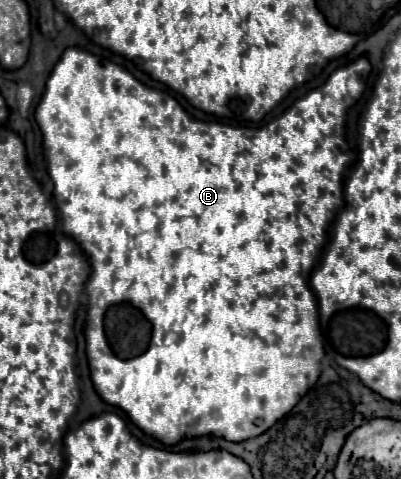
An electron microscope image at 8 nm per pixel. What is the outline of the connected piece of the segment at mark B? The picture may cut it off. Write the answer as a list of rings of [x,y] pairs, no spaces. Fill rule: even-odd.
[[[68,48],[54,66],[46,82],[46,92],[36,106],[36,122],[42,130],[48,174],[54,182],[52,204],[58,212],[62,232],[80,244],[92,268],[92,278],[86,284],[88,318],[84,326],[90,378],[102,400],[124,410],[128,418],[148,436],[166,446],[198,436],[226,438],[230,442],[250,440],[286,416],[318,380],[324,346],[318,326],[318,302],[310,290],[310,274],[316,258],[322,254],[326,226],[338,208],[342,208],[342,174],[348,162],[348,156],[340,150],[340,144],[344,144],[344,116],[350,102],[360,98],[370,70],[370,62],[362,56],[352,64],[334,70],[328,82],[298,100],[286,114],[270,124],[260,128],[234,128],[226,124],[196,124],[170,94],[140,84],[130,72],[122,70],[114,62],[102,60],[84,50]]]

